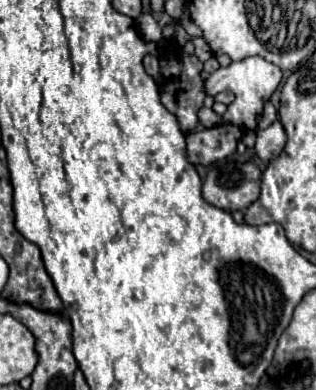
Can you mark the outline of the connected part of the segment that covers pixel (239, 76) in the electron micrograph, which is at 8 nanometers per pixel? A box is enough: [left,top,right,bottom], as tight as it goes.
[205,57,283,129]

